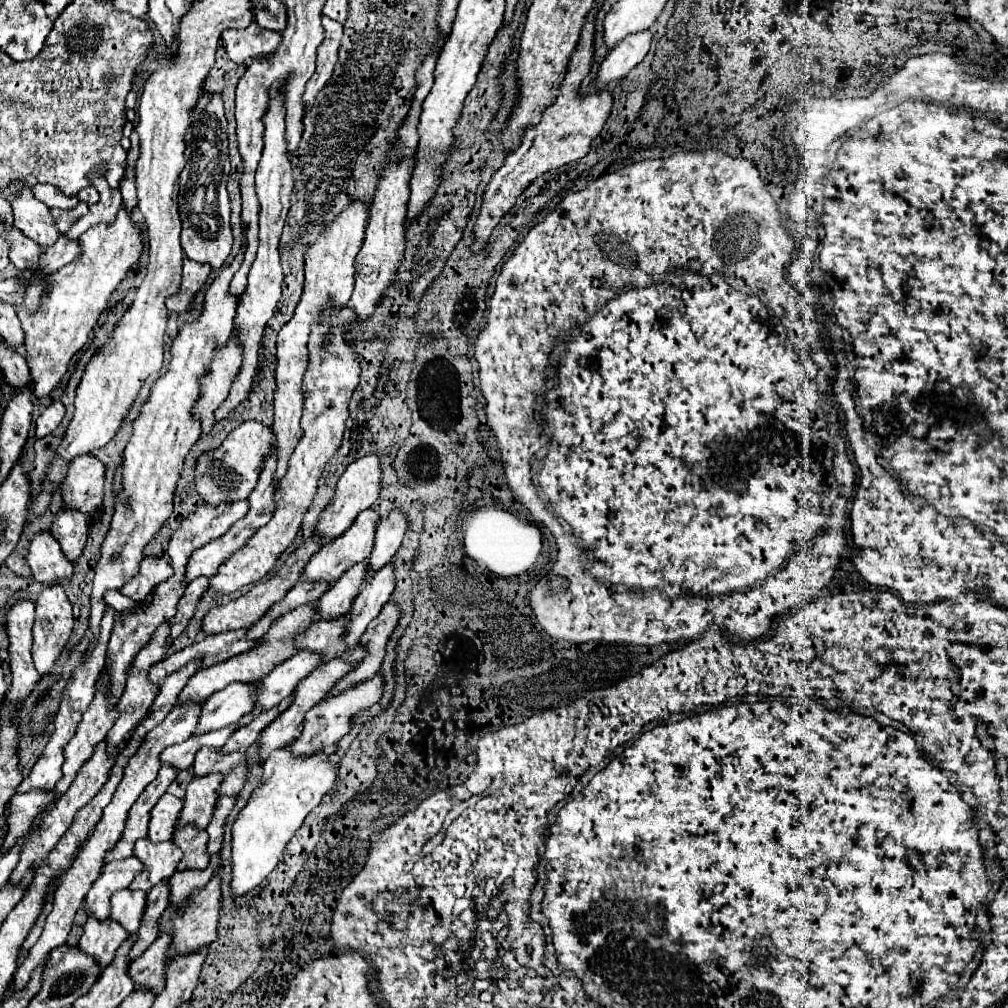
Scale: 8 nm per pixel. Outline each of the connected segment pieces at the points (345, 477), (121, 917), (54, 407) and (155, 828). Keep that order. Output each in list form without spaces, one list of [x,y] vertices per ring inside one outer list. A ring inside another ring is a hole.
[[[375,454],[363,456],[363,458],[355,460],[351,466],[347,466],[347,470],[341,474],[341,478],[337,482],[337,488],[335,488],[327,508],[319,514],[319,520],[315,524],[315,536],[321,538],[323,546],[327,542],[339,538],[353,524],[357,514],[367,510],[377,500],[377,494],[381,488],[379,482],[381,482],[381,468],[379,468],[379,458],[375,458]]]
[[[119,890],[111,896],[111,914],[109,918],[119,922],[129,934],[139,928],[139,916],[143,916],[143,890]]]
[[[59,400],[53,402],[51,406],[47,406],[45,412],[37,418],[37,430],[35,430],[37,438],[43,438],[43,436],[51,434],[61,424],[63,416],[65,416],[65,406]]]
[[[163,794],[159,802],[151,810],[151,820],[149,820],[149,840],[151,842],[163,842],[171,840],[173,836],[173,826],[179,816],[179,808],[183,808],[183,802],[171,794]]]

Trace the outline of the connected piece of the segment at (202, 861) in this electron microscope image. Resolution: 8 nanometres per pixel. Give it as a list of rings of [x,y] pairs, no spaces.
[[[187,826],[173,836],[173,842],[177,848],[183,850],[183,858],[177,864],[177,870],[203,870],[203,868],[207,868],[209,856],[205,854],[205,844],[207,844],[205,830],[195,830],[195,828]]]

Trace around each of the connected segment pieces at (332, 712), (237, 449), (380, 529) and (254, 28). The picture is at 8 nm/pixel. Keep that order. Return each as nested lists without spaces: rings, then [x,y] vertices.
[[[377,674],[377,678],[371,678],[371,680],[367,680],[367,682],[361,682],[359,686],[353,686],[351,690],[345,690],[345,692],[341,692],[341,694],[337,694],[337,696],[329,696],[327,700],[315,704],[315,706],[305,714],[301,736],[297,738],[297,742],[291,744],[293,756],[303,756],[303,758],[307,758],[309,754],[331,752],[333,746],[341,740],[341,736],[345,736],[345,734],[349,732],[351,716],[357,714],[359,710],[365,710],[365,708],[373,706],[373,704],[381,698],[381,688],[383,688],[383,682],[381,682],[381,676]]]
[[[243,422],[233,432],[227,434],[227,438],[221,442],[219,448],[203,452],[197,458],[195,464],[195,492],[201,496],[201,500],[209,506],[219,506],[221,502],[237,502],[247,500],[249,492],[255,488],[259,470],[263,468],[263,460],[269,454],[271,448],[271,430],[259,422]]]
[[[393,510],[385,520],[381,520],[377,524],[373,552],[367,558],[367,574],[369,576],[373,576],[379,568],[389,564],[389,560],[401,546],[405,530],[407,530],[407,520],[399,510]]]
[[[253,20],[243,30],[235,30],[235,28],[223,30],[221,40],[233,62],[247,64],[249,60],[267,56],[271,50],[275,50],[275,46],[279,46],[279,42],[281,42],[281,34],[273,32],[273,30],[263,30]]]

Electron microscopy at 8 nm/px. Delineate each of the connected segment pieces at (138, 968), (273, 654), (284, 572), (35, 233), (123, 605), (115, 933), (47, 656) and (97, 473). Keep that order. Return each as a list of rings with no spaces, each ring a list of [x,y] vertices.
[[[167,934],[159,936],[137,960],[129,962],[127,974],[135,984],[135,990],[145,988],[151,990],[155,996],[159,994],[159,990],[163,990],[163,950],[167,950],[167,942],[171,938],[167,938]]]
[[[307,604],[307,606],[301,606],[301,608],[295,608],[291,612],[287,612],[283,618],[275,620],[271,624],[271,628],[259,638],[259,646],[253,646],[249,648],[247,652],[243,654],[237,654],[233,658],[229,658],[227,662],[221,662],[221,664],[215,664],[211,668],[203,668],[203,670],[197,670],[185,684],[185,688],[181,690],[179,698],[177,698],[177,706],[185,706],[185,704],[197,704],[201,706],[215,690],[221,690],[233,682],[243,682],[243,684],[251,684],[255,682],[255,678],[261,678],[263,674],[267,674],[267,670],[271,670],[271,666],[275,666],[275,662],[283,662],[287,658],[291,658],[297,650],[291,646],[291,638],[303,634],[303,630],[309,626],[307,624],[307,618],[311,618],[311,606],[313,604]]]
[[[307,538],[295,552],[289,554],[289,558],[285,560],[285,564],[267,580],[255,584],[245,596],[237,598],[235,602],[229,602],[225,606],[215,606],[207,612],[207,616],[203,618],[203,624],[201,624],[201,632],[205,636],[211,636],[211,634],[221,634],[221,632],[231,632],[231,630],[239,630],[239,628],[247,628],[249,624],[257,622],[265,612],[267,608],[273,604],[273,602],[279,602],[279,598],[283,598],[283,594],[287,594],[289,588],[293,588],[293,584],[299,580],[299,570],[303,570],[303,566],[307,564],[307,560],[311,560],[311,556],[319,550],[319,546],[315,546],[315,538]]]
[[[23,186],[19,194],[9,202],[13,210],[13,224],[25,236],[35,240],[41,246],[53,246],[59,238],[59,232],[53,224],[49,208],[33,196],[33,188]]]
[[[119,590],[105,592],[105,602],[111,602],[111,606],[113,606],[117,612],[121,612],[121,610],[129,610],[129,608],[133,608],[133,604],[135,604],[135,600],[125,598]]]
[[[89,918],[83,926],[83,936],[77,946],[83,954],[95,958],[99,972],[103,972],[111,964],[115,950],[125,938],[127,932],[121,926],[115,926],[115,922],[95,922],[95,918]]]
[[[59,582],[47,586],[45,590],[41,590],[41,594],[37,596],[35,602],[35,624],[33,624],[33,660],[35,660],[35,668],[41,676],[45,676],[55,658],[59,656],[61,648],[65,646],[69,634],[73,630],[73,612],[71,612],[71,602],[63,590],[63,586]]]
[[[91,454],[77,456],[69,462],[65,478],[59,482],[63,502],[71,508],[87,514],[87,520],[93,522],[93,516],[103,500],[103,478],[105,466]]]

